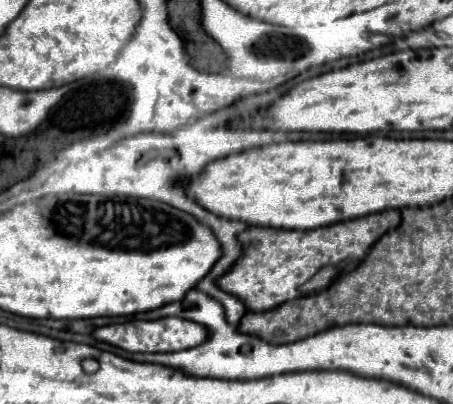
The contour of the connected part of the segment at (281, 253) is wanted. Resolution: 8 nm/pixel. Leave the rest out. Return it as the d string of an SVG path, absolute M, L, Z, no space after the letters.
M384 210L362 218L336 222L316 230L274 230L246 228L238 234L242 254L236 264L216 280L224 292L244 302L250 312L264 312L300 296L300 286L306 284L322 266L338 264L348 258L364 258L384 232L400 224L400 210Z

